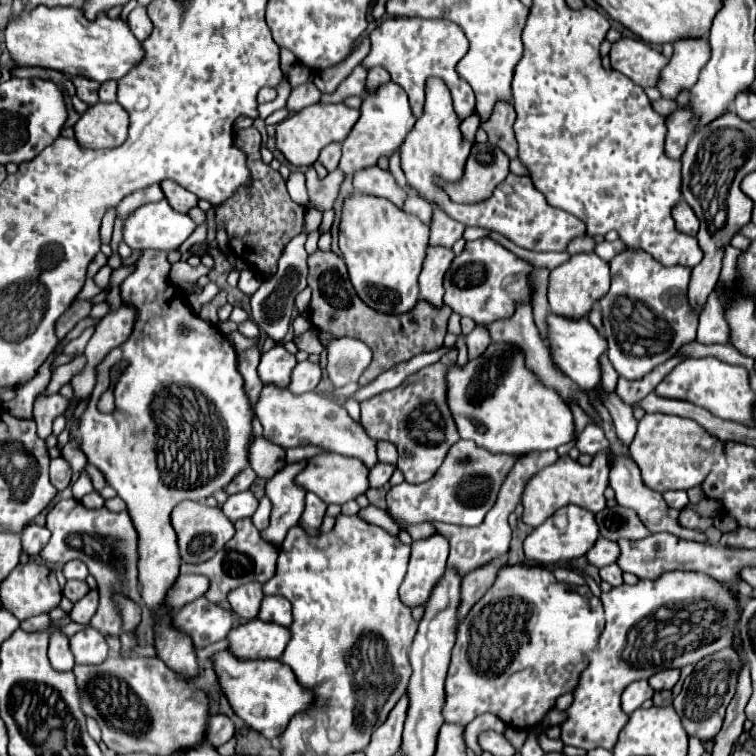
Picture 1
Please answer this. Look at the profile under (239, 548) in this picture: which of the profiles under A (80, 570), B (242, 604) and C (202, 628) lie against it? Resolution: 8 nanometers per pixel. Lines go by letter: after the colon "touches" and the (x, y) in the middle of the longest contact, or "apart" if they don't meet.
A: apart
B: touches (242, 584)
C: touches (210, 600)

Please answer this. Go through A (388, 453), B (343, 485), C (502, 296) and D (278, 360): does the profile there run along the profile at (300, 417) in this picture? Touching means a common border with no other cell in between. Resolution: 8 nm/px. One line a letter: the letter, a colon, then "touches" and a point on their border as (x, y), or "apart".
A: touches (376, 451)
B: touches (350, 456)
C: apart
D: touches (276, 385)

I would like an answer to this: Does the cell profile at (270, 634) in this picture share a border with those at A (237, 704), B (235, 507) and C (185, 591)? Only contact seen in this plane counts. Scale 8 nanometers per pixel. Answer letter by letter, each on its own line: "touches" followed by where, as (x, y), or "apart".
A: touches (251, 659)
B: apart
C: apart

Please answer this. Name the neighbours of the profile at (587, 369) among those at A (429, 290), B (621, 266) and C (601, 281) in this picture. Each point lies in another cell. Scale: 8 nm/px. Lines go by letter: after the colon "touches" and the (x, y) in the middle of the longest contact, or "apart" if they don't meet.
A: apart
B: touches (606, 341)
C: touches (567, 317)

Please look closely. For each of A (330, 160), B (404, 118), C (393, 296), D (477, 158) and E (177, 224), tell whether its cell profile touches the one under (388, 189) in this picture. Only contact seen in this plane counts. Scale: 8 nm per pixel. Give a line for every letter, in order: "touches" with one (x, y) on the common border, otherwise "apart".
A: apart
B: touches (364, 168)
C: touches (380, 197)
D: apart
E: apart

